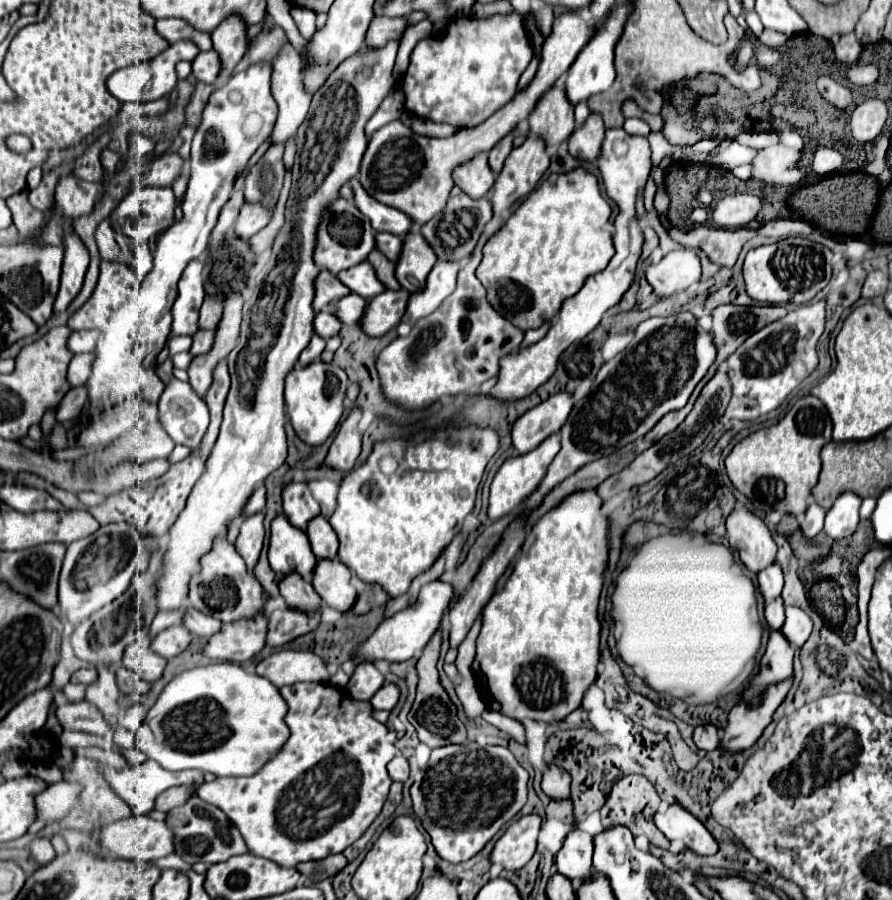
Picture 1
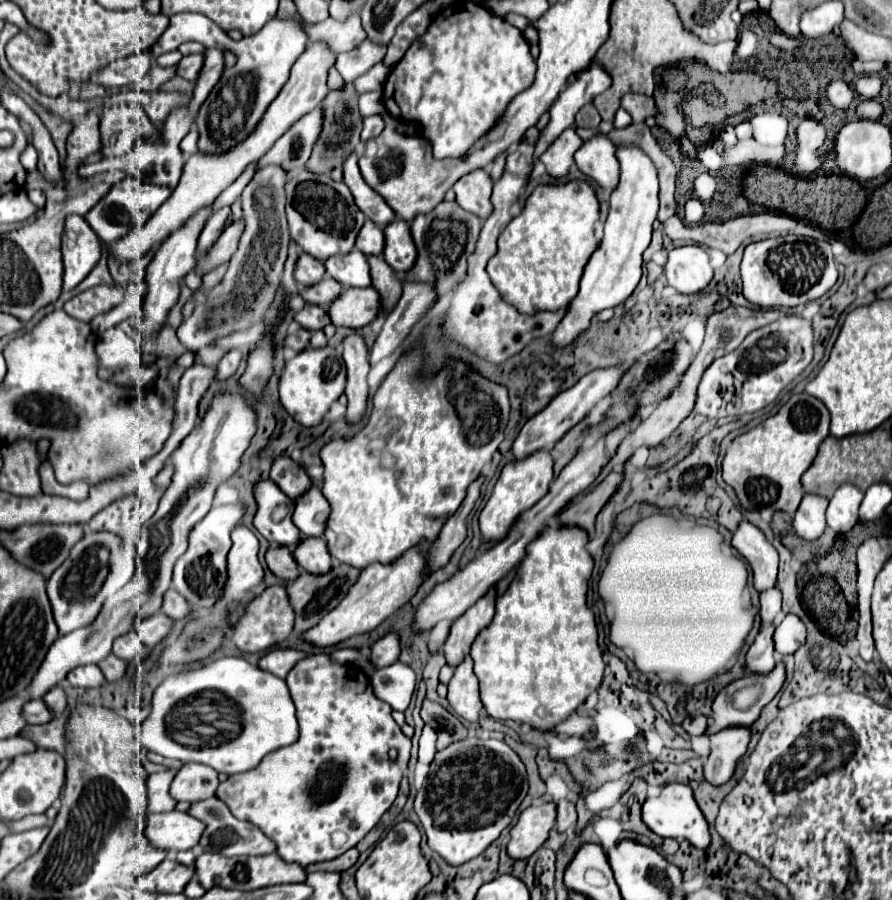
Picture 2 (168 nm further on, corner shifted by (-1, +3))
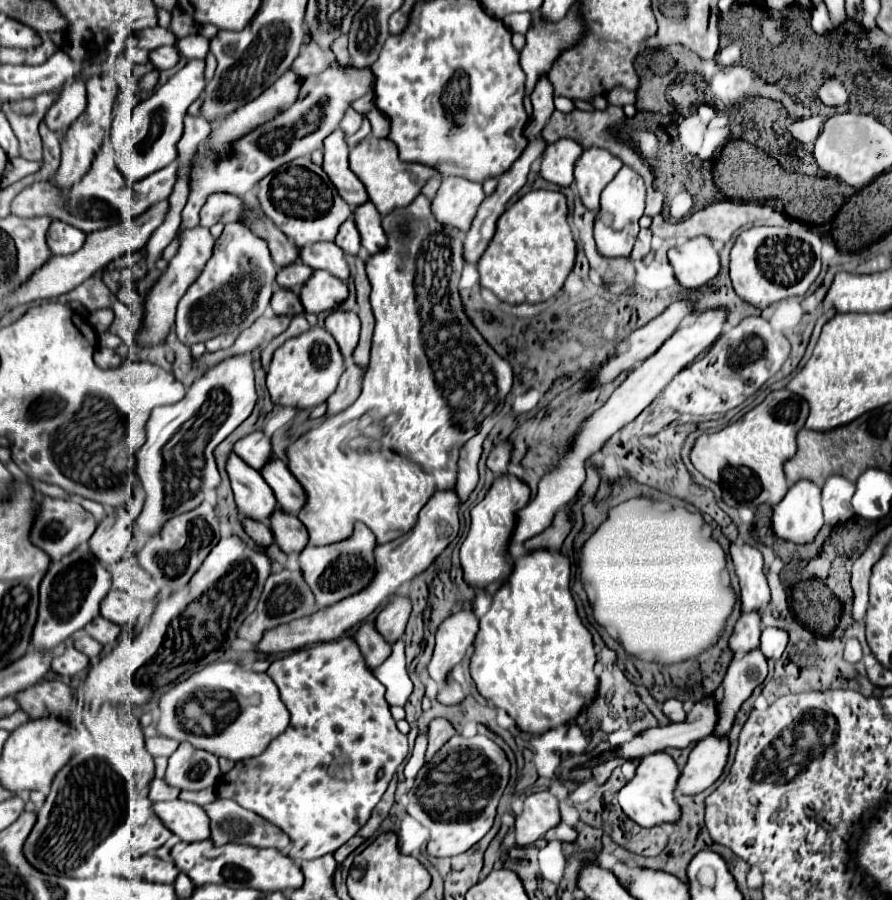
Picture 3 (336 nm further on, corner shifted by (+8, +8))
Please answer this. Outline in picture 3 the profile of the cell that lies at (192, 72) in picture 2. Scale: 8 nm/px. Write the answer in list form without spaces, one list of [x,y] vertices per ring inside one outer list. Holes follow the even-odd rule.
[[[160,46],[158,50],[152,50],[150,52],[150,62],[158,70],[172,68],[178,62],[178,50],[174,46]]]

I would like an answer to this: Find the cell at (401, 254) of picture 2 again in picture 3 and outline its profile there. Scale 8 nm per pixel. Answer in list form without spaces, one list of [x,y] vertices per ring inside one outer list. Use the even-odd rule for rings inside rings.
[[[364,202],[362,206],[354,208],[354,222],[362,238],[362,246],[368,250],[368,254],[376,254],[386,246],[386,234],[380,226],[380,214],[378,210],[370,204]]]

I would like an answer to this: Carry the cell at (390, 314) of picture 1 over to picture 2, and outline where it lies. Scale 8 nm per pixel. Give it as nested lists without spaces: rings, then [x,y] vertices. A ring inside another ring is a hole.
[[[347,287],[331,303],[329,315],[333,325],[361,329],[381,315],[381,305],[381,295],[375,291],[375,287]]]

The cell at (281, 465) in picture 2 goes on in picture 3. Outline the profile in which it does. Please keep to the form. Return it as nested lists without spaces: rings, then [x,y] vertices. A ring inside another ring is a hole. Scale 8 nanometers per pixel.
[[[250,432],[234,444],[234,452],[254,470],[260,470],[272,456],[270,438],[264,432]]]

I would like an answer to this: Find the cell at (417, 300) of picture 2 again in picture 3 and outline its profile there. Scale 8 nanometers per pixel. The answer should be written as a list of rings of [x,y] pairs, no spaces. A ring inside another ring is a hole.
[[[352,362],[346,366],[346,372],[342,374],[336,392],[326,400],[324,418],[330,418],[330,416],[346,410],[346,406],[350,406],[350,402],[354,402],[354,398],[358,398],[360,388],[362,388],[362,374],[364,374],[364,370],[360,370]]]

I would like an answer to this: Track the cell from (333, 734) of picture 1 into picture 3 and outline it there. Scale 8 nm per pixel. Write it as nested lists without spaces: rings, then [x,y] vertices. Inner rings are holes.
[[[352,636],[290,652],[274,660],[266,674],[274,680],[282,702],[290,710],[290,726],[270,742],[264,754],[242,760],[228,774],[220,776],[216,792],[282,828],[292,840],[290,856],[294,856],[294,860],[320,858],[328,852],[336,852],[344,842],[356,836],[360,826],[370,818],[396,768],[408,754],[408,738],[398,732],[384,698],[384,686],[374,678],[374,672],[368,668]]]

